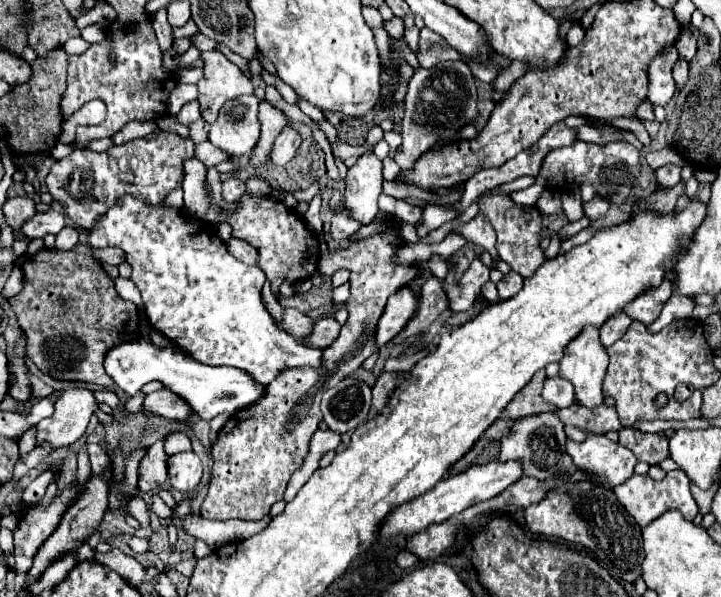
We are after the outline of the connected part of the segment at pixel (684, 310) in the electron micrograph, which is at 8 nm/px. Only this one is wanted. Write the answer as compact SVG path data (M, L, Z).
M672 293L672 297L666 301L666 305L664 305L664 309L662 309L660 319L656 319L652 325L648 325L648 331L650 331L650 333L658 333L662 327L666 327L668 323L672 323L672 321L676 321L676 319L692 317L694 305L696 305L696 303L694 303L690 297Z

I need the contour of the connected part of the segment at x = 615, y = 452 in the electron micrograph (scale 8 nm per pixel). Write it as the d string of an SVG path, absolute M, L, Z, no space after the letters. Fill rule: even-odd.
M588 435L582 443L568 439L566 453L574 459L576 467L606 487L616 487L634 475L634 453L620 443L612 443L604 435Z

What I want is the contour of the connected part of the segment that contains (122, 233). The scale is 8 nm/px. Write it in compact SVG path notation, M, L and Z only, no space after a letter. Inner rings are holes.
M128 195L118 199L118 203L90 229L88 243L92 247L120 247L126 251L126 261L132 265L130 279L142 293L150 325L156 325L156 331L166 335L188 355L194 355L200 363L244 369L254 375L260 385L268 385L284 369L322 367L322 351L302 345L280 329L262 305L260 289L266 283L264 271L232 257L226 243L206 221L188 219L180 209L166 209L162 205L152 207Z

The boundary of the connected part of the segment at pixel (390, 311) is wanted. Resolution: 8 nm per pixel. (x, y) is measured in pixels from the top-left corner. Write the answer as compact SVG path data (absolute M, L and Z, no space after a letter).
M402 287L400 291L396 291L386 307L384 307L384 313L378 321L378 327L376 327L376 343L378 347L386 345L388 341L392 341L404 327L406 323L414 317L414 309L416 309L416 303L414 303L414 293L408 289L408 287Z

